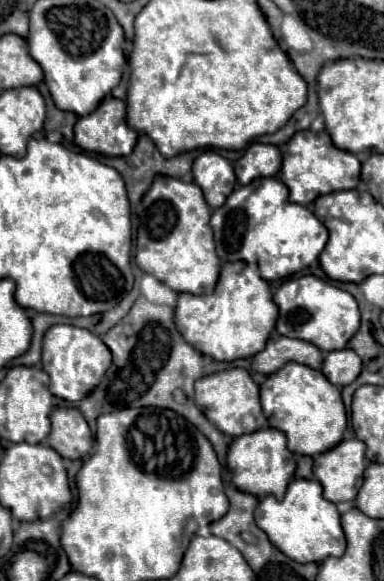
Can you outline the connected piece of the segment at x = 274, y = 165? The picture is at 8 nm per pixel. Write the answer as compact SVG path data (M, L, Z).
M252 143L246 153L234 163L234 171L240 185L252 183L258 177L274 177L280 171L282 155L276 145Z

